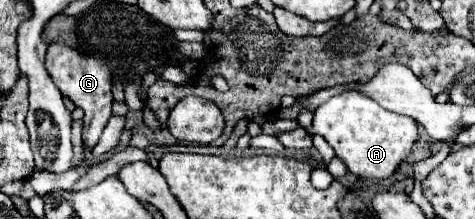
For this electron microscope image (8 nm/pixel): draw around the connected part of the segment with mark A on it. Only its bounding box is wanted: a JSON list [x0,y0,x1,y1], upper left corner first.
[308,90,418,180]

